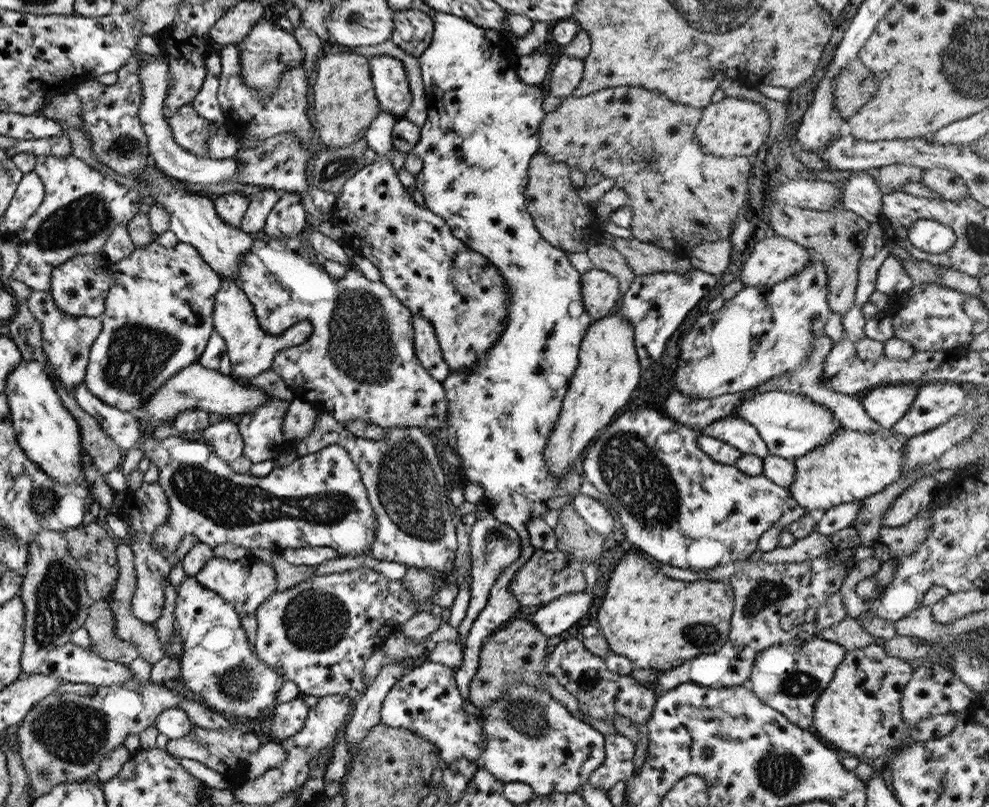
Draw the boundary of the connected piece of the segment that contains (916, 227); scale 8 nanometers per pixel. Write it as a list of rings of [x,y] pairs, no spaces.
[[[918,219],[911,225],[909,241],[927,253],[942,254],[952,248],[957,239],[955,232],[949,226],[932,219]]]

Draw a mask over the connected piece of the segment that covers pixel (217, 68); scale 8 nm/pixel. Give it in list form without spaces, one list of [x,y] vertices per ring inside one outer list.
[[[209,51],[206,58],[206,79],[202,86],[202,90],[194,97],[193,107],[206,120],[212,121],[217,125],[223,125],[225,114],[222,112],[219,100],[217,99],[217,91],[220,87],[220,74],[222,74],[222,62],[220,62],[220,54]]]

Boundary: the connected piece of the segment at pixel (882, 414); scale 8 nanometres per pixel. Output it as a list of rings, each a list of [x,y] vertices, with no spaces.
[[[918,384],[880,385],[860,395],[866,414],[881,427],[890,429],[915,401]]]

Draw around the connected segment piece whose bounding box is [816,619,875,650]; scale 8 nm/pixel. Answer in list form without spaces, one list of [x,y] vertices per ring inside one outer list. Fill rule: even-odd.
[[[846,619],[822,630],[816,636],[835,642],[836,646],[841,646],[843,650],[861,648],[875,642],[875,638],[866,632],[857,619]]]

